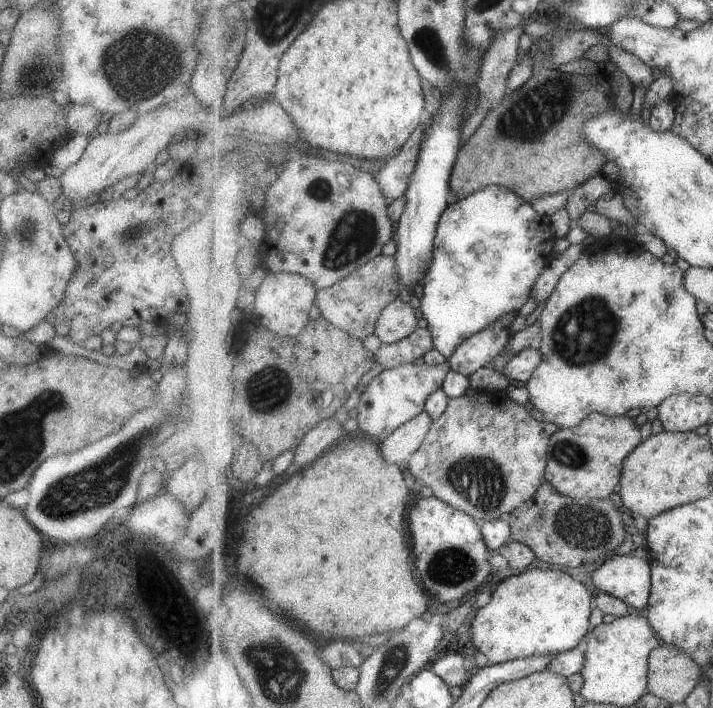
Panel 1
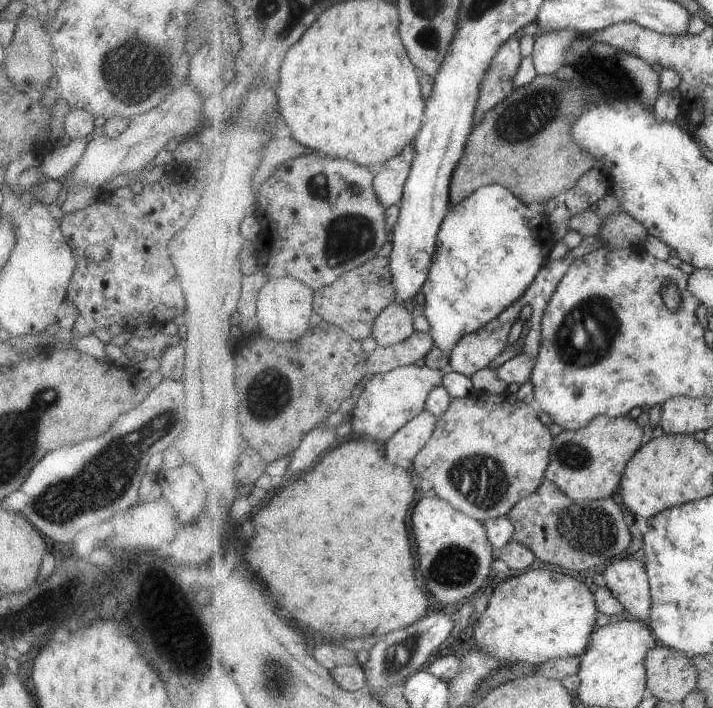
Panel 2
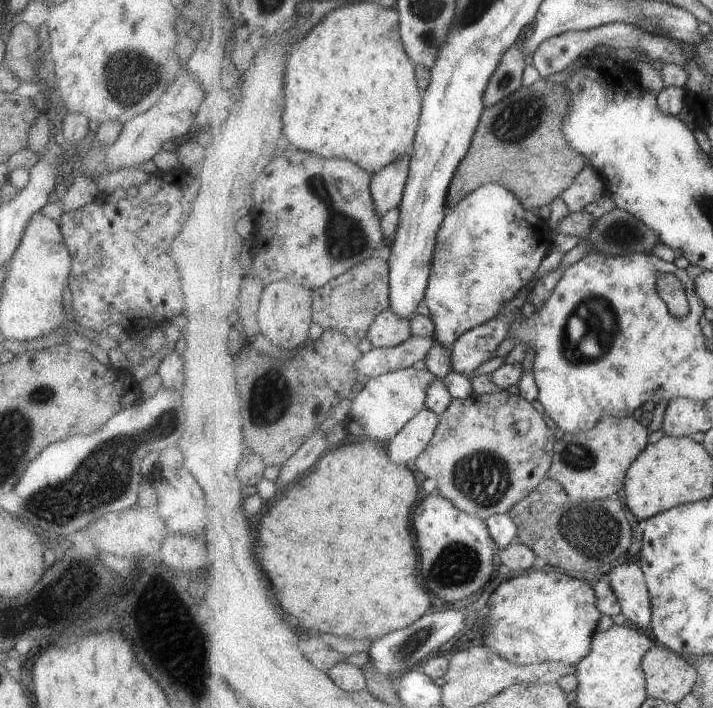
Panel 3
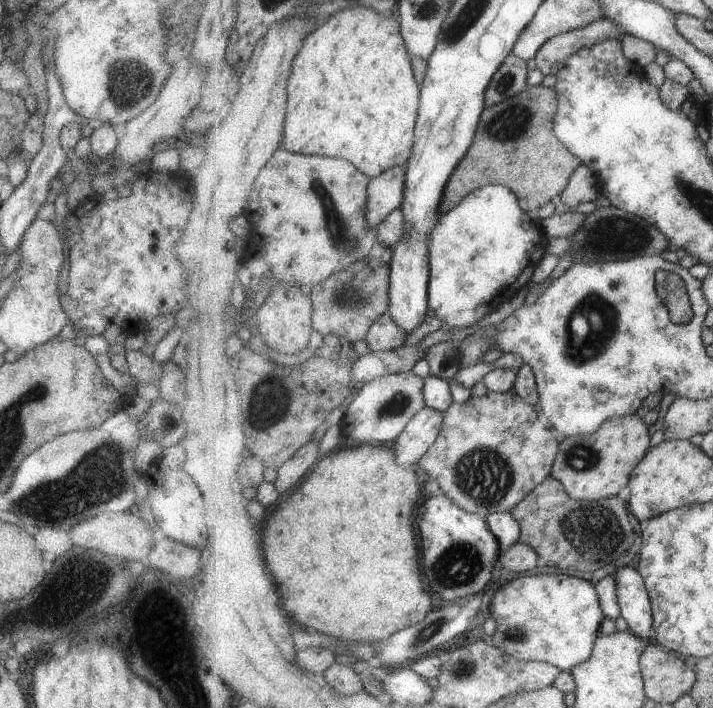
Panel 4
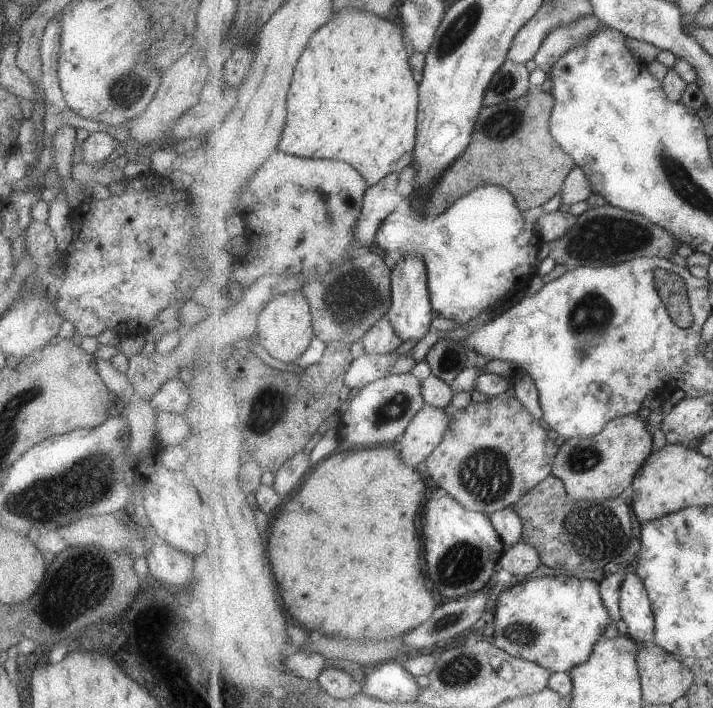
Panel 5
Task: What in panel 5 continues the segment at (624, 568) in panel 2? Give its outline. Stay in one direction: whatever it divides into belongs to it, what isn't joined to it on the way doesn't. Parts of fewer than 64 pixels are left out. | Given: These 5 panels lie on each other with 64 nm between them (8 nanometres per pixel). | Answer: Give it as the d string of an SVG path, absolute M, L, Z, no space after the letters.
M625 574L625 580L623 580L623 584L621 584L620 608L622 620L627 624L627 634L642 646L654 644L656 633L655 611L649 598L647 587L639 574Z

